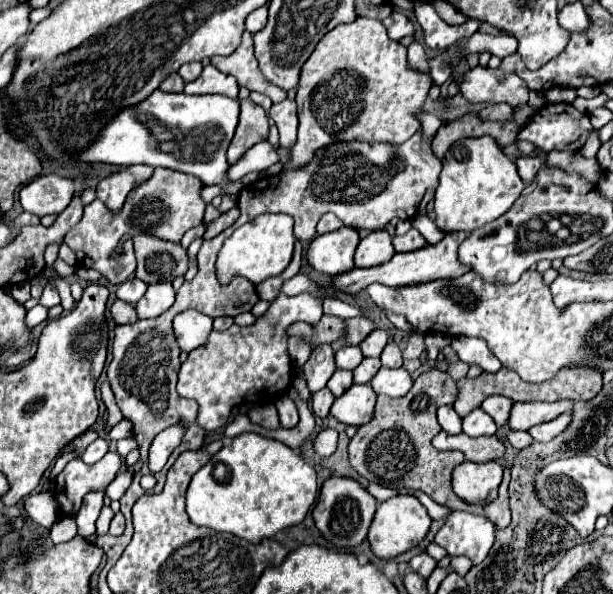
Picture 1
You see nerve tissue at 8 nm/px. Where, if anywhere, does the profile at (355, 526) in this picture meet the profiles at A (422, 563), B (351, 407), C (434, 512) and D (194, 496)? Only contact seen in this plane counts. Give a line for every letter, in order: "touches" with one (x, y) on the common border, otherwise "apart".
A: apart
B: apart
C: apart
D: touches (316, 498)

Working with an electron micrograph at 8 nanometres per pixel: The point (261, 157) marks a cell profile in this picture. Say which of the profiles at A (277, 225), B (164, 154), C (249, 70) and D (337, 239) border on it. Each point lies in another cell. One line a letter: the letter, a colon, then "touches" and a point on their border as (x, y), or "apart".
A: apart
B: touches (229, 178)
C: apart
D: apart

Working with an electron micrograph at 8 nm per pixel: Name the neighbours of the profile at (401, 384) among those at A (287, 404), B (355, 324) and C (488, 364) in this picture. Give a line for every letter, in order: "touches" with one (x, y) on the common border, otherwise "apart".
A: apart
B: apart
C: apart

